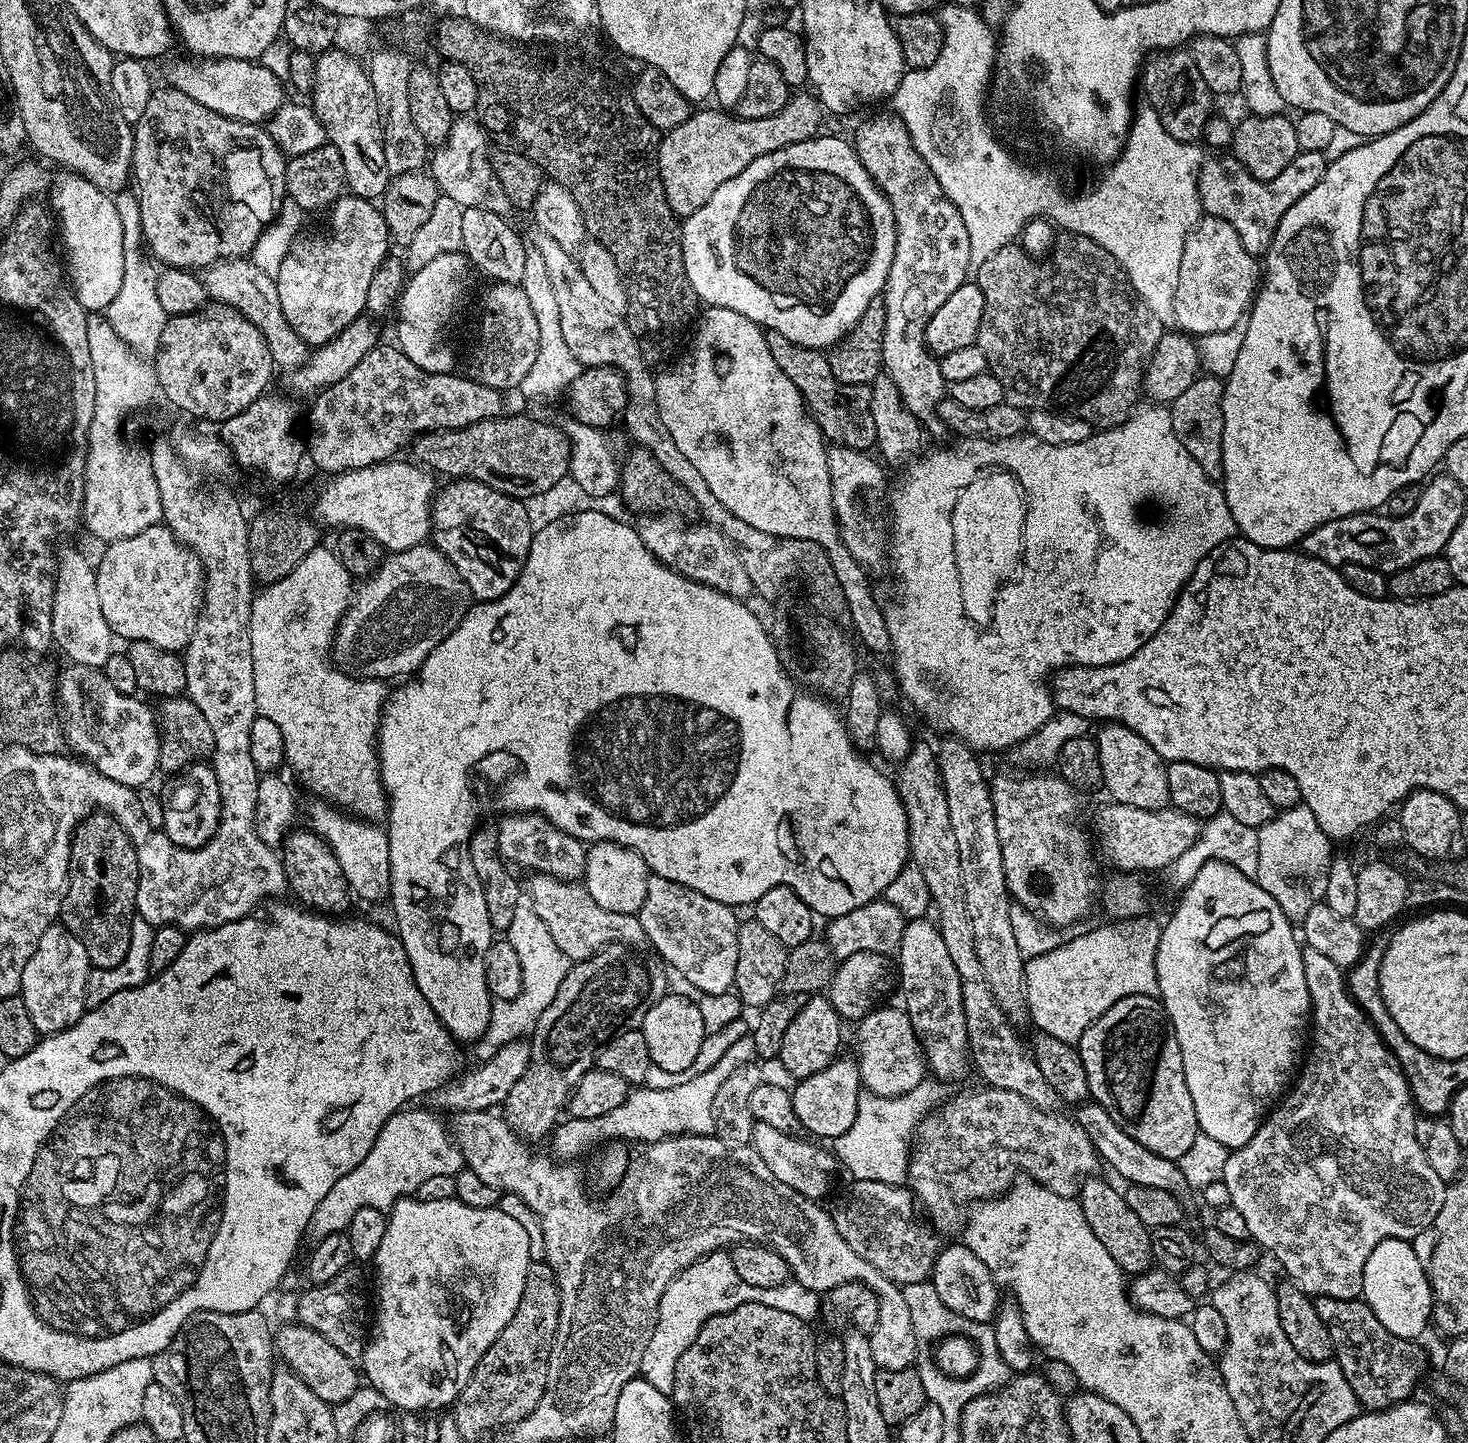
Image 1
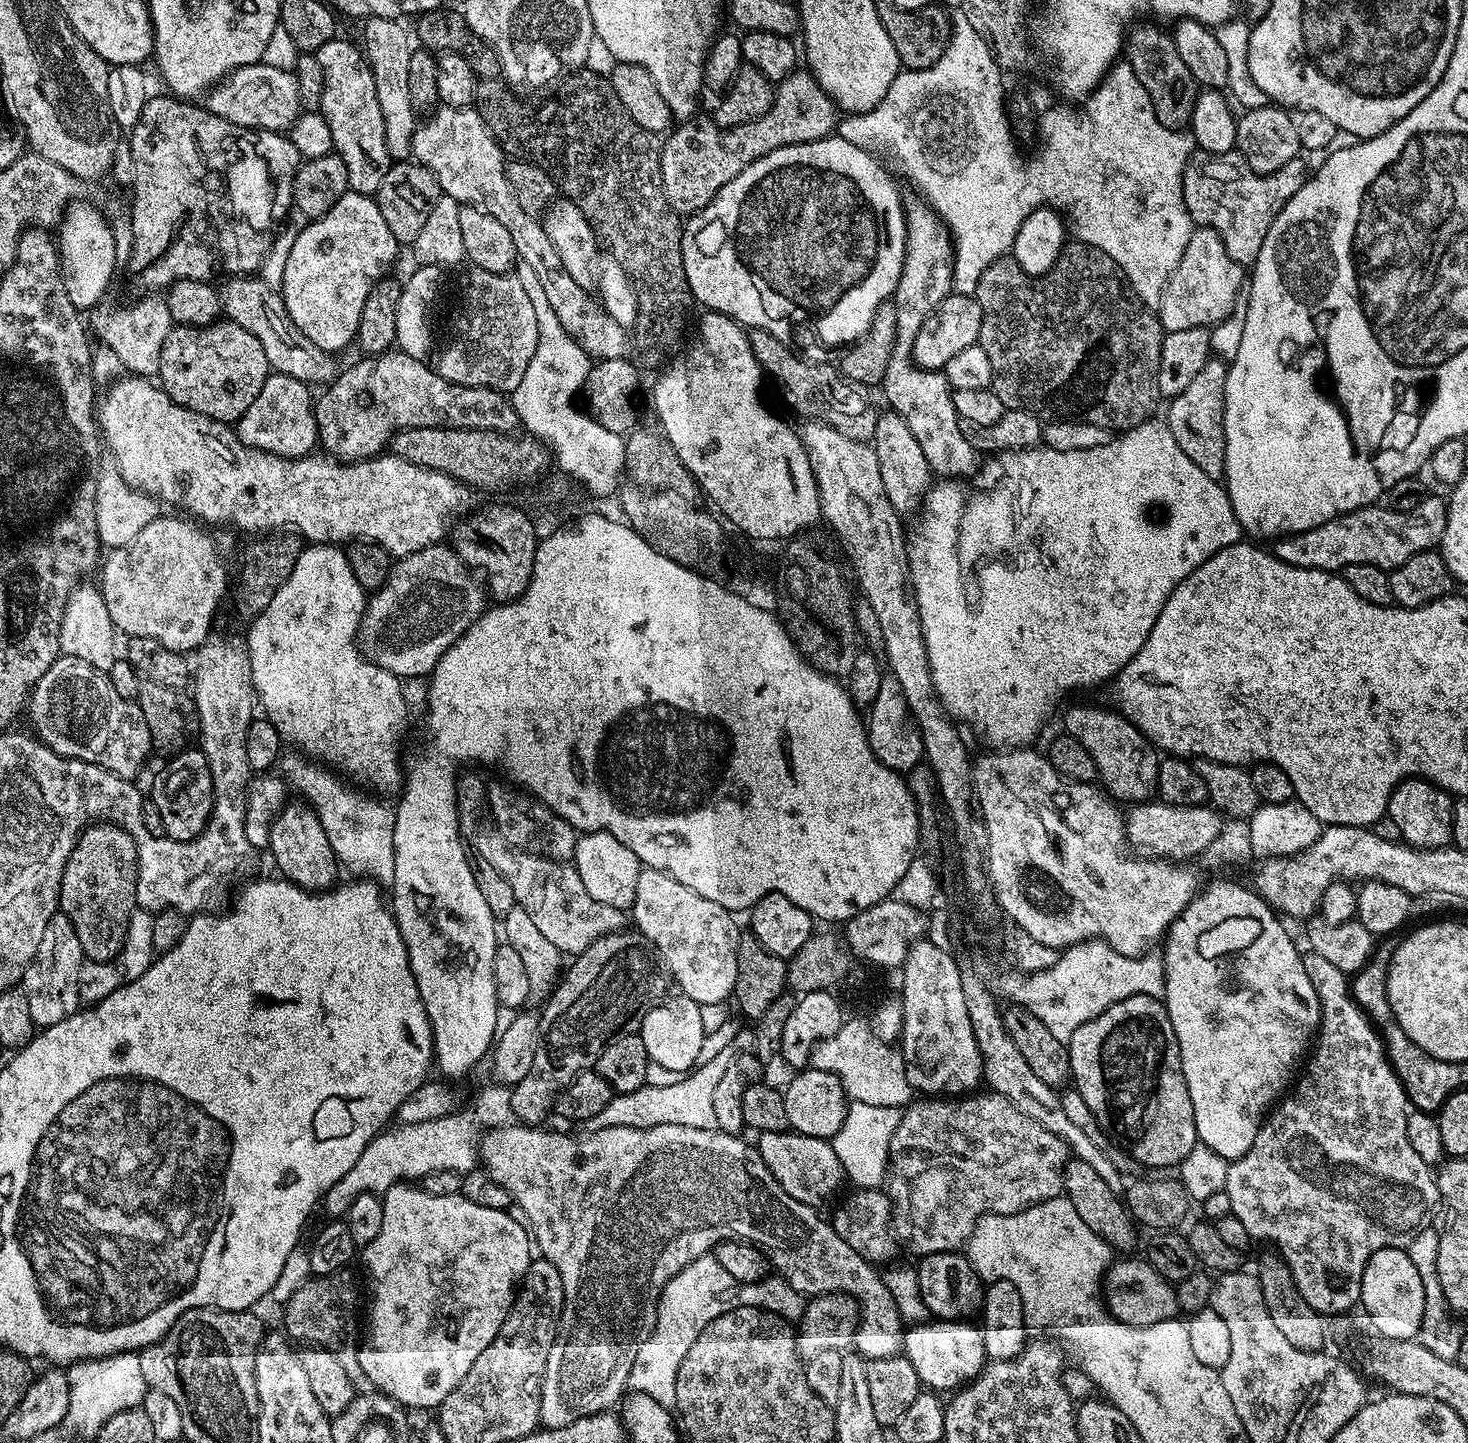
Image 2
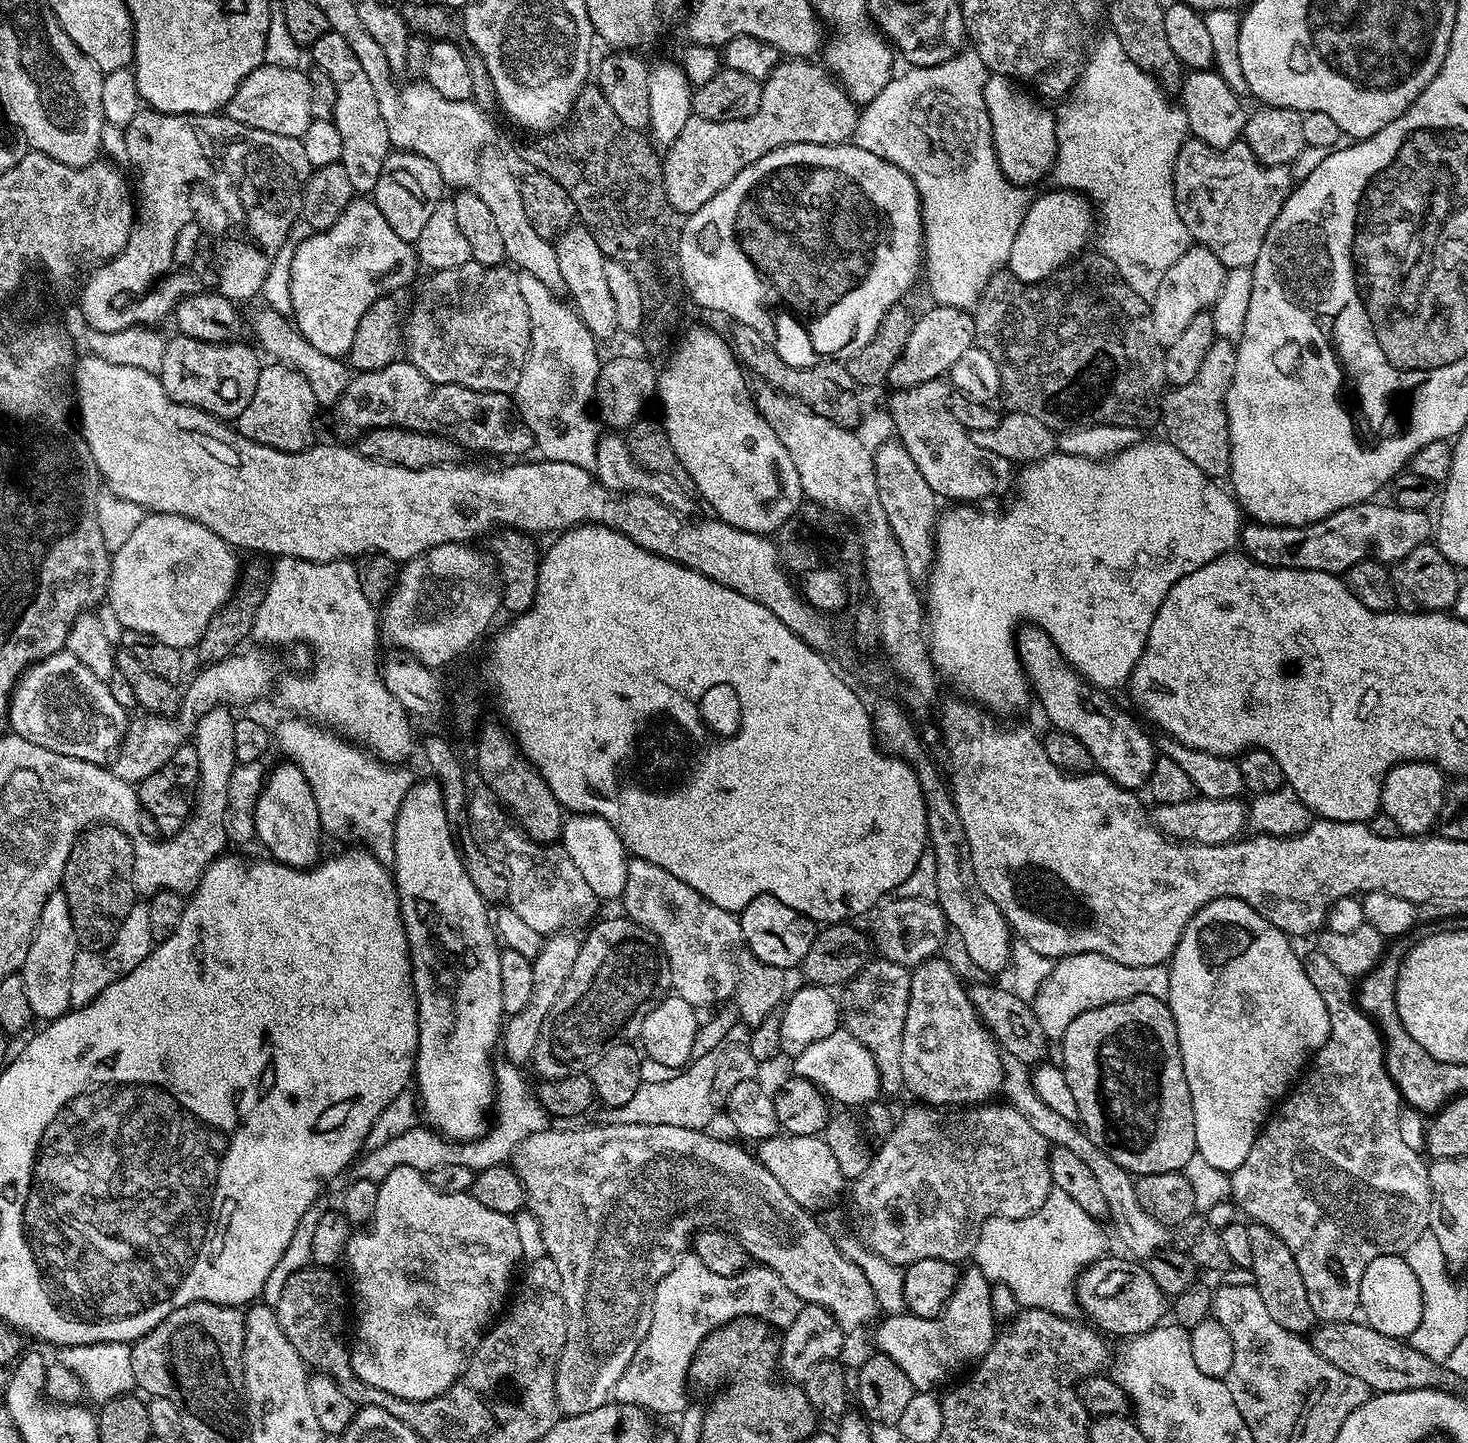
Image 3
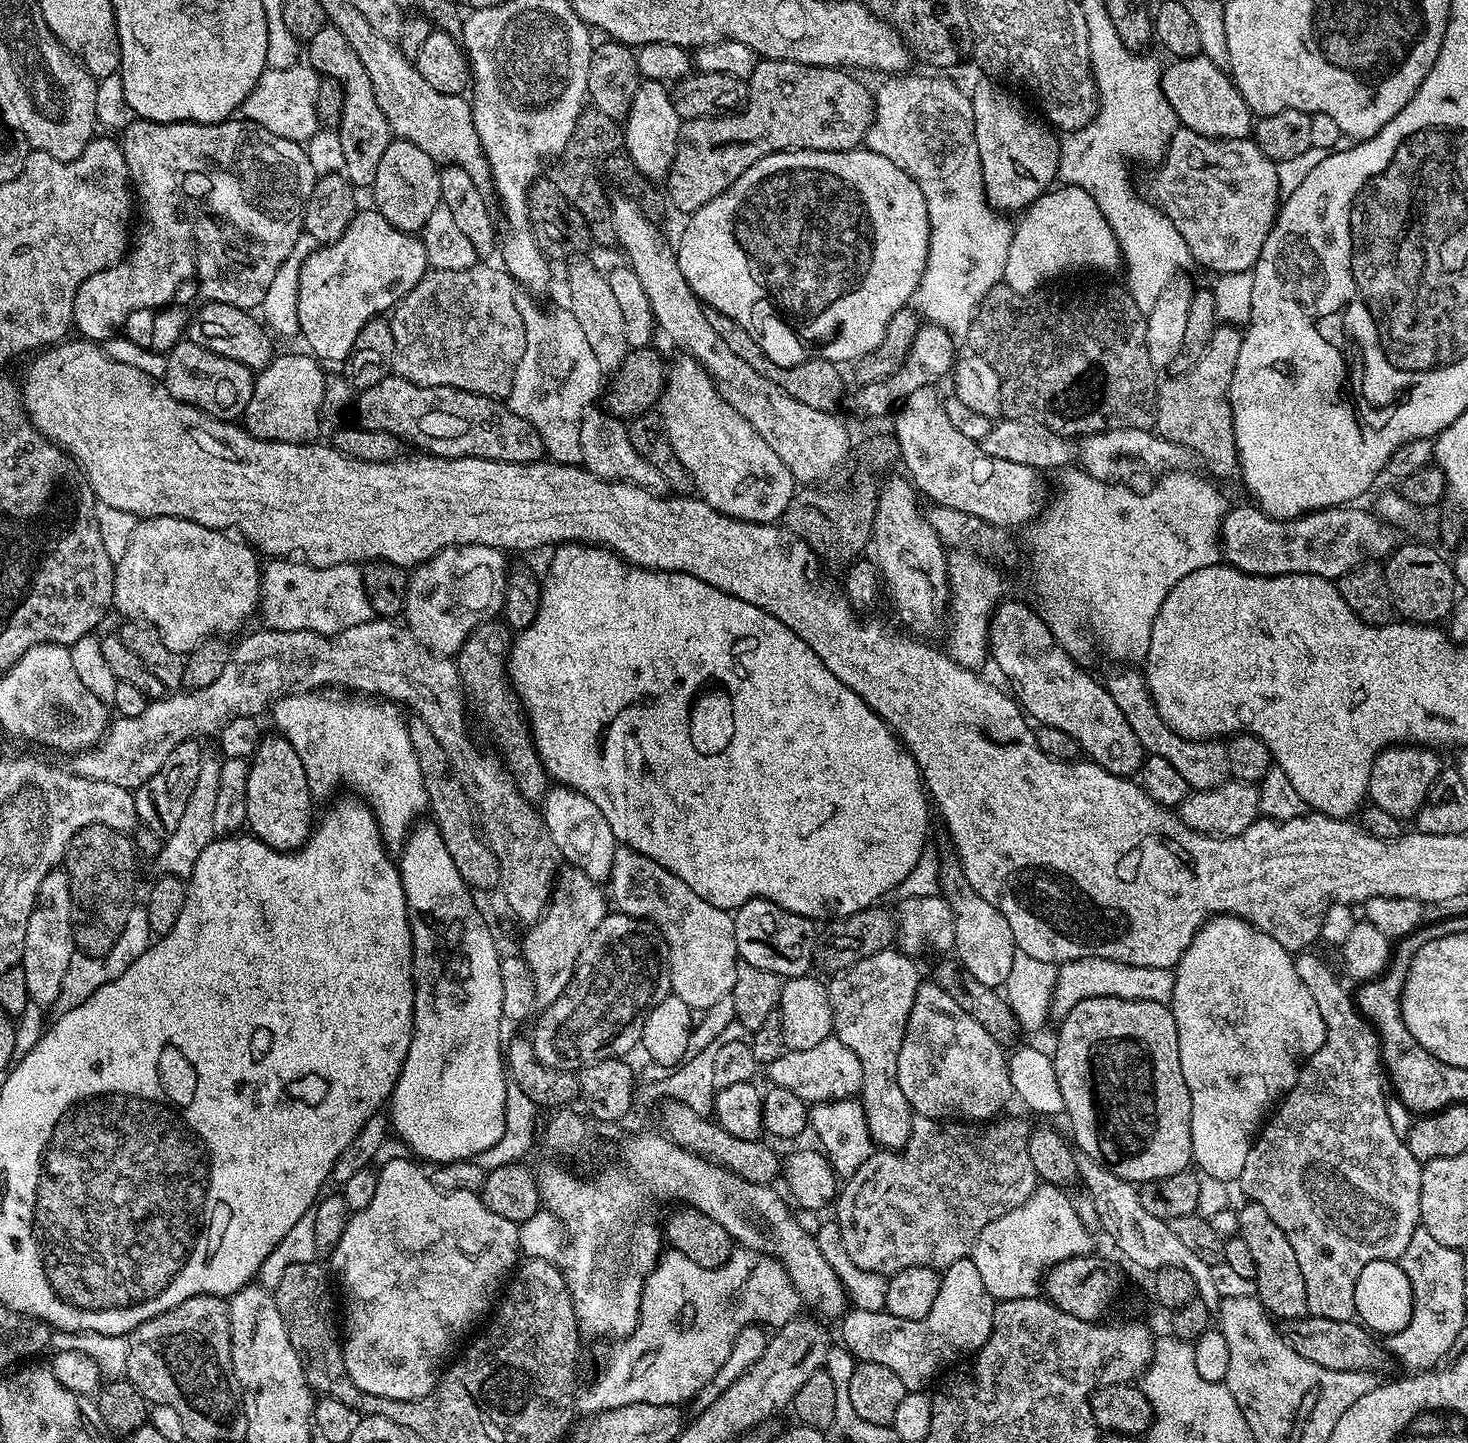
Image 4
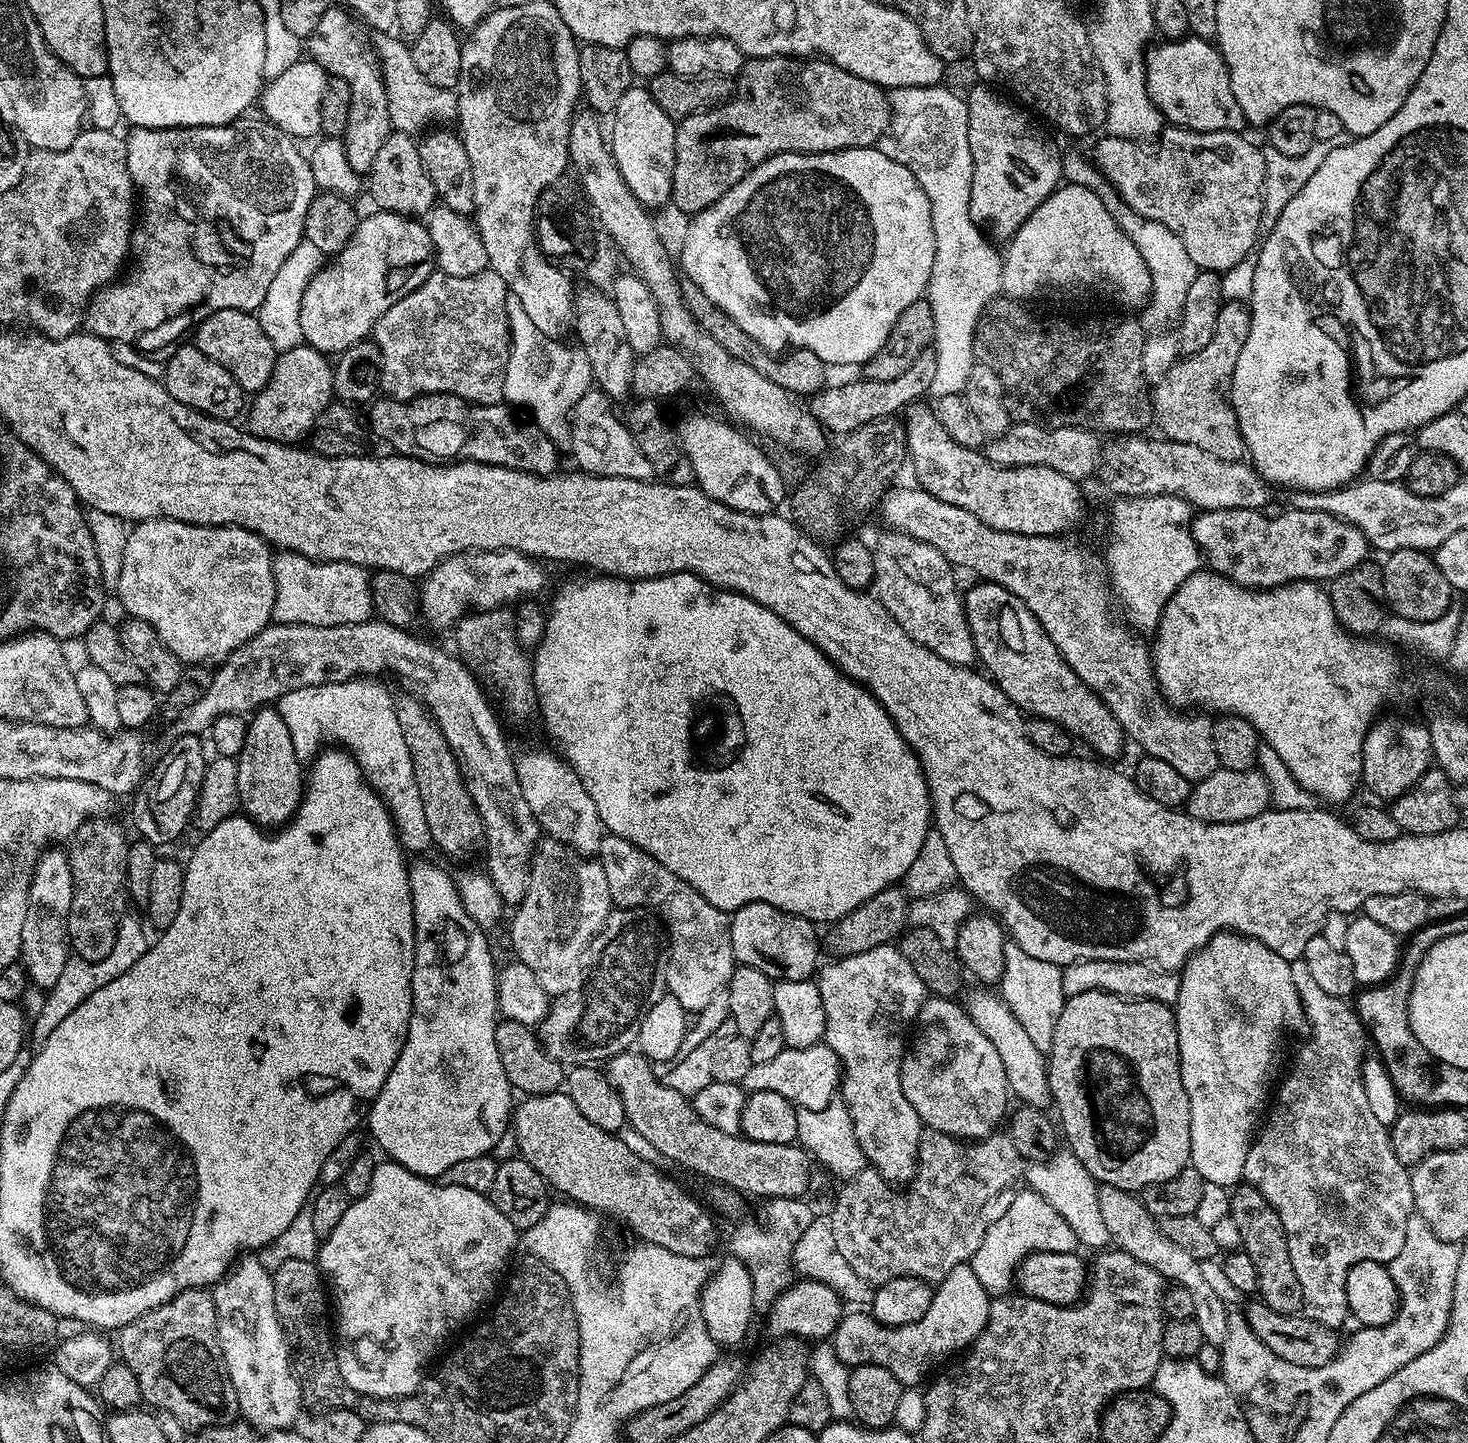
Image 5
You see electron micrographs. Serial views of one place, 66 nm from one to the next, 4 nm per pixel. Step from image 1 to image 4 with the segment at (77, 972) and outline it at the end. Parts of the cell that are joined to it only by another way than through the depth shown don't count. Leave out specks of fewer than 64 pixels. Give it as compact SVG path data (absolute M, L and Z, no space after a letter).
M53 870L42 878L42 886L38 886L36 905L30 914L30 922L26 922L26 942L24 955L20 957L20 965L26 970L26 990L28 999L33 1005L55 1005L58 990L62 990L62 978L66 975L66 966L70 966L72 953L77 951L72 937L72 895L70 894L70 878L67 871Z

